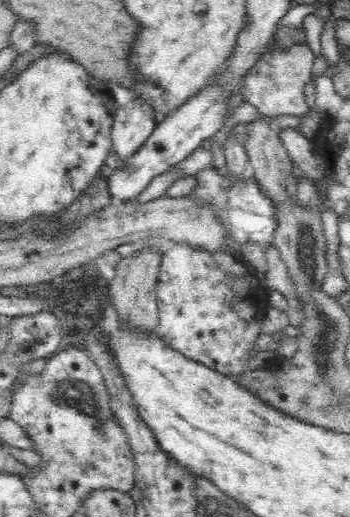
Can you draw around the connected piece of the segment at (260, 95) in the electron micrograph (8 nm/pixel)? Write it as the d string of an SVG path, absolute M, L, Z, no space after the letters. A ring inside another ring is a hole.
M306 42L302 45L291 46L284 52L276 53L274 57L264 57L250 69L246 88L247 102L253 104L266 119L274 119L283 114L304 118L310 112L304 99L304 88L306 84L312 82L314 59L314 50Z

